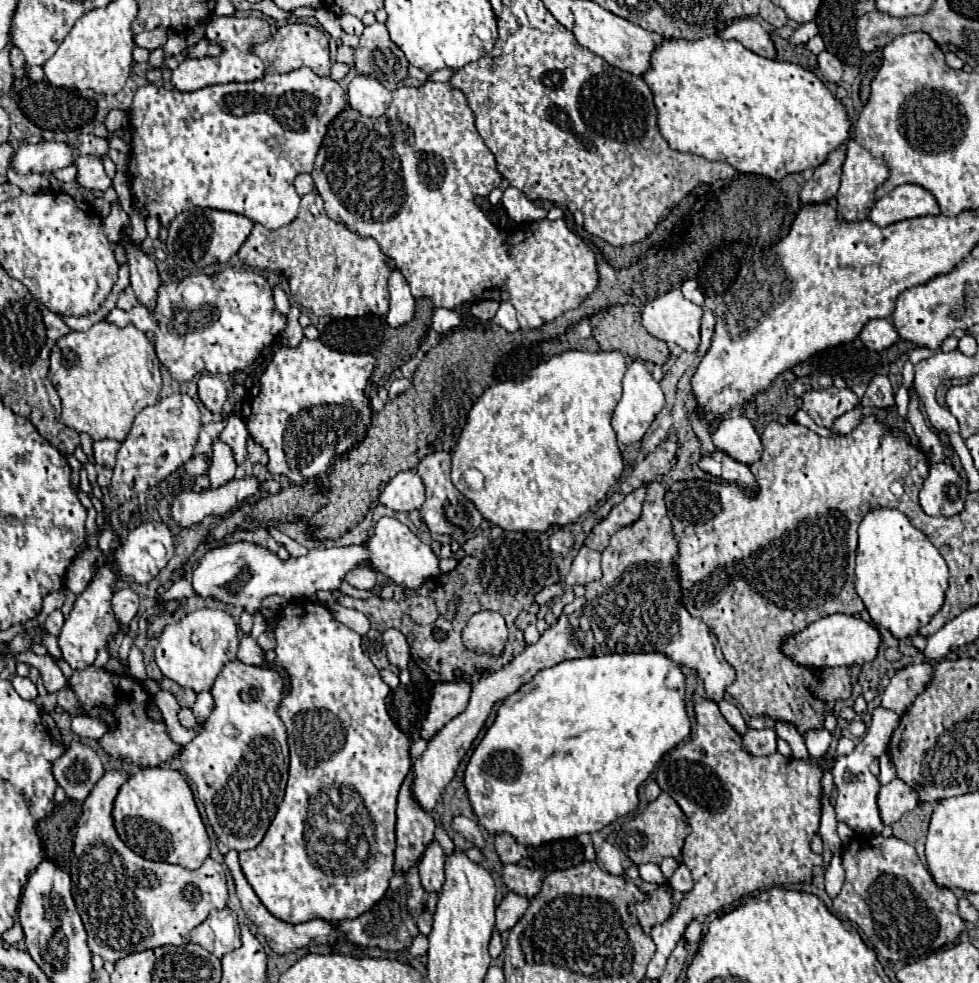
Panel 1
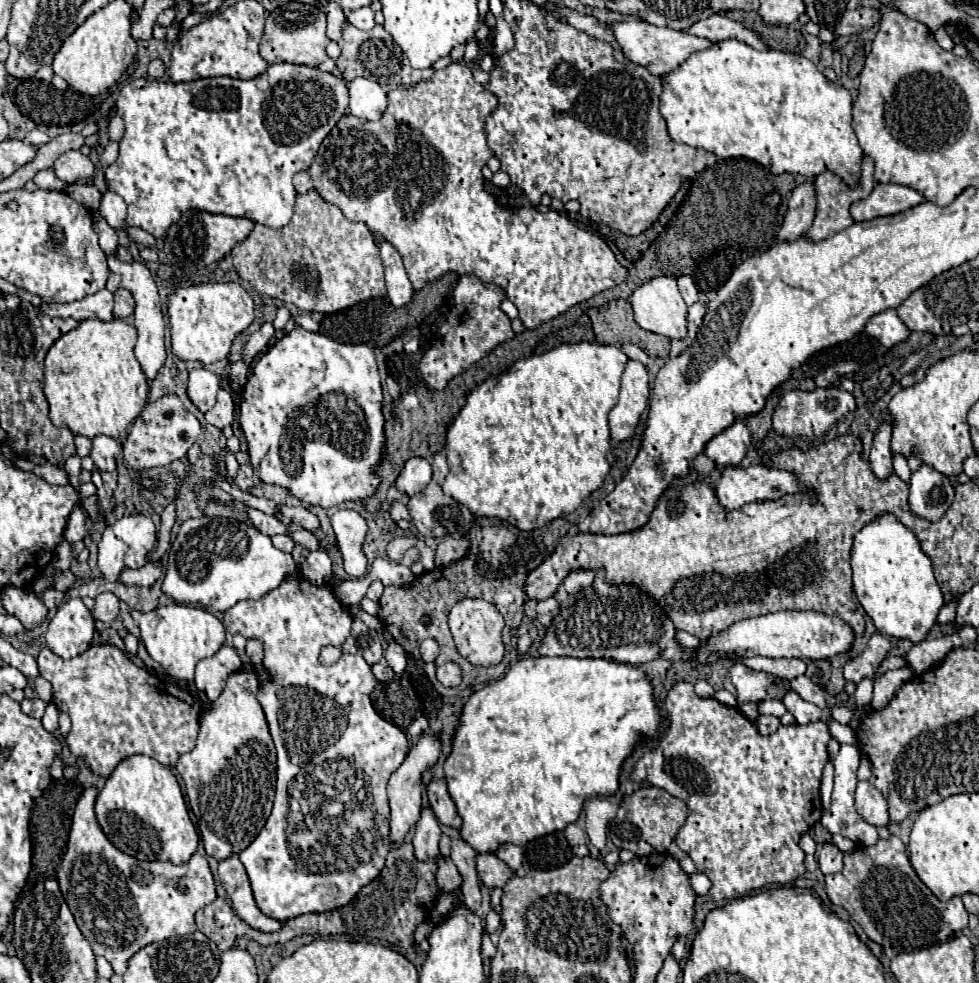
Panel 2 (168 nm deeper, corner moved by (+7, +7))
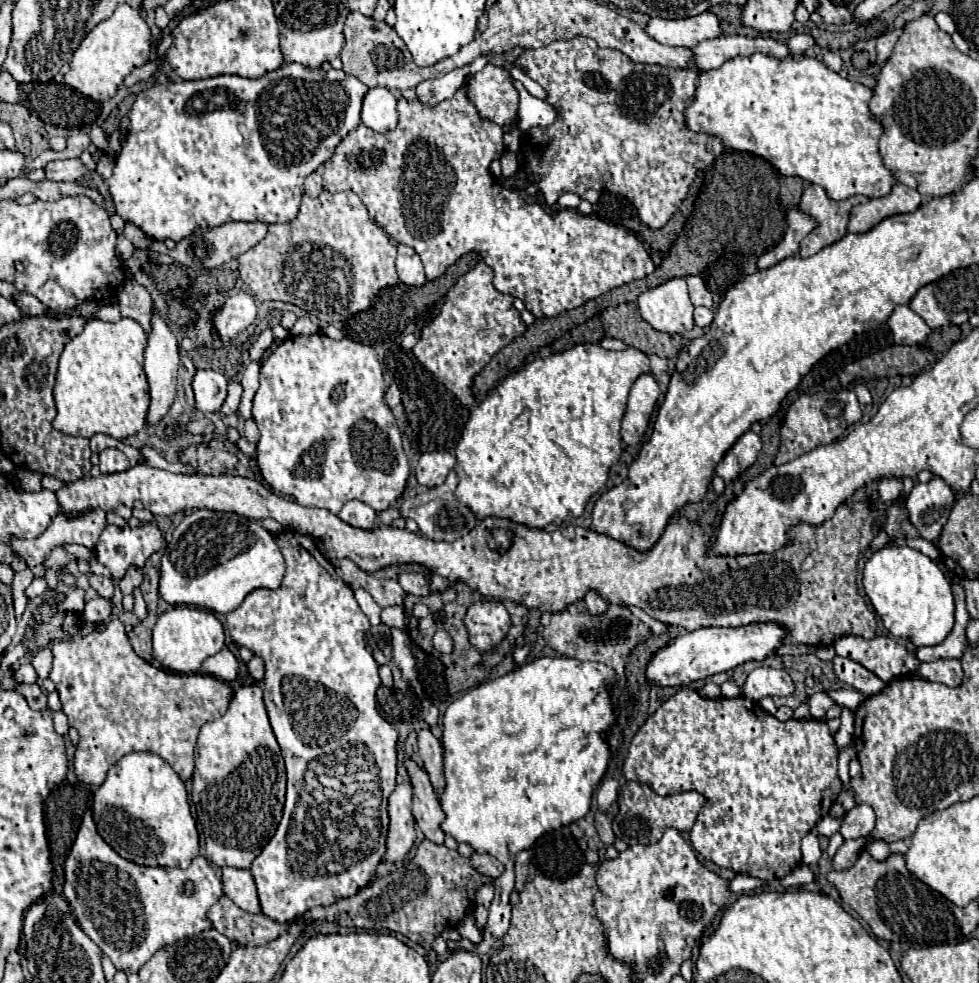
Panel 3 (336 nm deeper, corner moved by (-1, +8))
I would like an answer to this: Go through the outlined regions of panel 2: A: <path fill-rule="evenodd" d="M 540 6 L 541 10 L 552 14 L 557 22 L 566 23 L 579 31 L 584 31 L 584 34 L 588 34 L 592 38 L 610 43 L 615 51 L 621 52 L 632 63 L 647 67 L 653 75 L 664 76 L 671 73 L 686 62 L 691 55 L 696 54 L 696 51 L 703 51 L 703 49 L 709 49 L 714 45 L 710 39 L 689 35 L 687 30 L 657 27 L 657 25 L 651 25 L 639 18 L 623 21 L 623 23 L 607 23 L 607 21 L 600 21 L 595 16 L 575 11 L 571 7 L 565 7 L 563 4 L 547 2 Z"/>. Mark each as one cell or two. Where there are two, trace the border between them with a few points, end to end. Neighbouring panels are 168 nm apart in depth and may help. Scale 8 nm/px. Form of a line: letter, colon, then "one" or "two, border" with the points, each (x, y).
A: two, border (611, 23), (613, 35), (621, 51)

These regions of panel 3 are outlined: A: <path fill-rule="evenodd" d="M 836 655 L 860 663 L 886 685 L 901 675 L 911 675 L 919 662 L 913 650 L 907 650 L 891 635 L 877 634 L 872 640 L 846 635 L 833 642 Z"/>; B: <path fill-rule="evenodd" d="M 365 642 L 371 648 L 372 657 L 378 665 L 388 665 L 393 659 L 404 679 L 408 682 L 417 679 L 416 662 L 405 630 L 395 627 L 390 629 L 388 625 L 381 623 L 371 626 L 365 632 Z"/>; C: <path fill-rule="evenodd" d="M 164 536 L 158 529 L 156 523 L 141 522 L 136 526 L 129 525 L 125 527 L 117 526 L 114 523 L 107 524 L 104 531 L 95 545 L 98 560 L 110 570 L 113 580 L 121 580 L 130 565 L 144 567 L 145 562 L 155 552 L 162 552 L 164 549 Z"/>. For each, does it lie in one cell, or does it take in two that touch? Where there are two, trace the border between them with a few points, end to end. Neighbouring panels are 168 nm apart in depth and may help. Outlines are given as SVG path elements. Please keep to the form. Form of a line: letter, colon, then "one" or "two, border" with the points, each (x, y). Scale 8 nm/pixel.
A: one
B: two, border (391, 629), (390, 639), (393, 658)
C: one

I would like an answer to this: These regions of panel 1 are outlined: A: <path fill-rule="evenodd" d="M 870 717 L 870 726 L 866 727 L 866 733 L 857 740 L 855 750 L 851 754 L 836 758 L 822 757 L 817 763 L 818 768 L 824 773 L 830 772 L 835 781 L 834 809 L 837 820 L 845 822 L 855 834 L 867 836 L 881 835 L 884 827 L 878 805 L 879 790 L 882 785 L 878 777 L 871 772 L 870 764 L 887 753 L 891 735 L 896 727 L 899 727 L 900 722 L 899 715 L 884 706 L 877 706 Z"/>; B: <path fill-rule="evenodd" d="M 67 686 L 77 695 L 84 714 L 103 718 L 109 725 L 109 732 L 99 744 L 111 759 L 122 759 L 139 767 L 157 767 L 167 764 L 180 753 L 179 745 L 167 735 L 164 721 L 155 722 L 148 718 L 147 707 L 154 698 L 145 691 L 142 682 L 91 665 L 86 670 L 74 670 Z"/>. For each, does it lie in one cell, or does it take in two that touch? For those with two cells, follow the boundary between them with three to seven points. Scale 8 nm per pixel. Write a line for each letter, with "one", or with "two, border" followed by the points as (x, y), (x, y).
A: one
B: one

